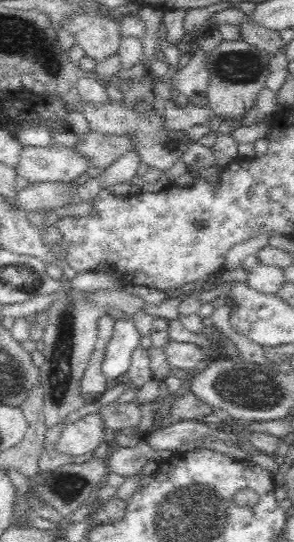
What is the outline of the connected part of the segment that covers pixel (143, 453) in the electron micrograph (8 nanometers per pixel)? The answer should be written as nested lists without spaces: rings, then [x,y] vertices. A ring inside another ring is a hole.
[[[147,445],[131,448],[121,447],[113,452],[109,459],[110,469],[112,472],[122,476],[136,475],[141,471],[142,466],[152,457],[157,457],[158,452],[150,450]]]

